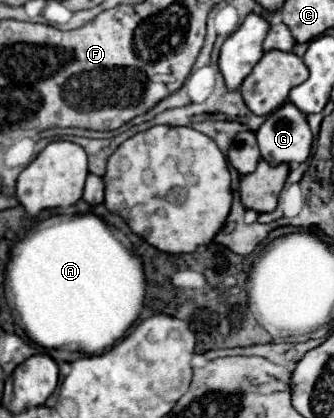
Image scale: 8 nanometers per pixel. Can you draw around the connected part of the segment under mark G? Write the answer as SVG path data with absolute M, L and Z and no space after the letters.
M285 103L273 111L257 129L257 143L261 157L277 167L281 163L303 163L311 153L313 135L307 119L293 103Z

